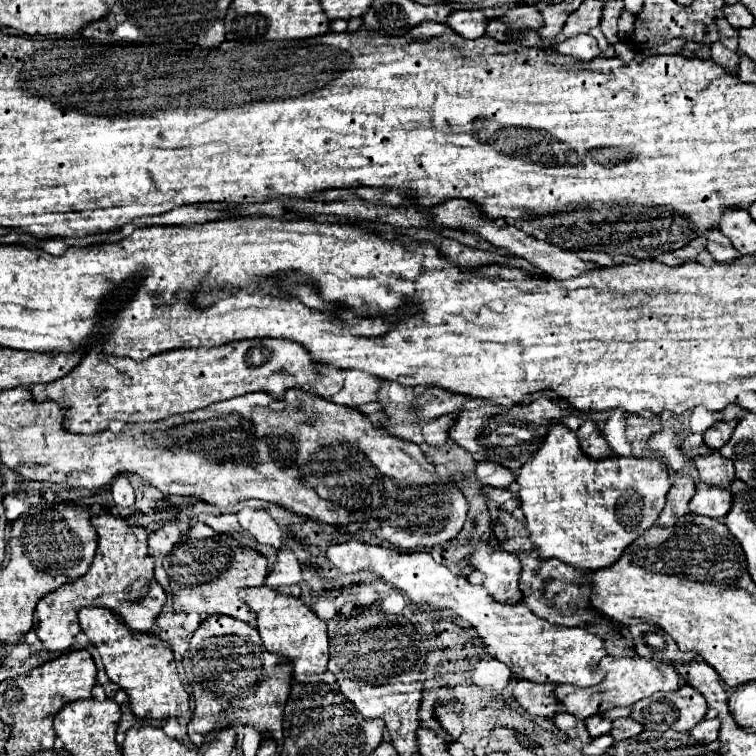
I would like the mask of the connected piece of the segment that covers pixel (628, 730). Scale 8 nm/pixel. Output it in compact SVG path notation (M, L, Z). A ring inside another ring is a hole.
M629 717L627 719L615 719L613 721L613 729L611 729L611 737L615 741L621 741L621 739L629 739L629 737L635 737L643 731L643 725L637 723L637 721L631 721Z

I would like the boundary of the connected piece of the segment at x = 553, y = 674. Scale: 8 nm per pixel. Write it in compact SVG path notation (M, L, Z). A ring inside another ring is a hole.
M353 537L345 543L329 545L327 559L341 573L365 569L379 575L383 583L405 591L411 603L421 609L451 609L459 619L473 625L489 653L503 661L519 679L533 683L571 683L577 687L593 687L603 679L603 673L597 671L597 663L601 657L605 657L605 649L597 635L591 635L579 627L553 625L537 617L521 601L499 603L489 593L485 593L483 585L473 585L463 575L455 575L425 551L397 551Z

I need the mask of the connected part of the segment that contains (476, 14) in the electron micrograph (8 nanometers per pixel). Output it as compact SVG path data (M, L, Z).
M453 11L447 17L447 25L459 33L461 37L467 39L477 39L485 33L485 25L487 25L487 17L483 11Z

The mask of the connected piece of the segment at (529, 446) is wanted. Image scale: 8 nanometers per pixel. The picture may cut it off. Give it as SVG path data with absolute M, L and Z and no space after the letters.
M535 399L535 401L527 401L527 403L519 403L519 405L511 405L511 407L503 407L503 405L481 405L479 409L461 409L453 421L453 425L449 427L449 437L451 441L455 441L457 445L461 445L463 449L477 453L483 451L485 457L493 463L499 463L507 469L519 469L521 465L525 465L531 455L537 451L541 439L547 433L547 427L551 421L559 421L565 423L571 431L577 433L581 449L585 453L589 453L589 457L605 457L605 455L613 455L611 447L607 445L607 441L599 435L599 429L595 425L595 421L579 417L577 413L571 413L567 409L561 409L559 403L551 401L551 399Z

